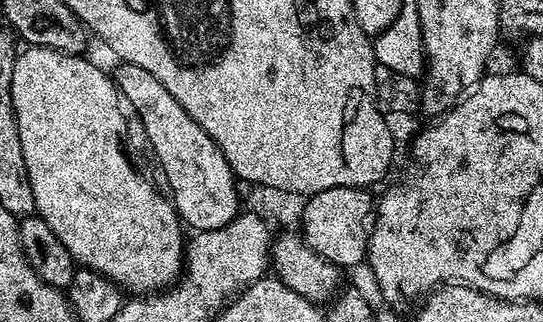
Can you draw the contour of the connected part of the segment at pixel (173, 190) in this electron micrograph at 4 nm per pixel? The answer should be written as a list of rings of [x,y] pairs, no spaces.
[[[119,62],[116,67],[113,70],[115,84],[129,106],[131,101],[132,108],[139,113],[143,134],[167,177],[166,189],[180,219],[195,232],[225,228],[225,224],[241,212],[241,206],[240,187],[221,148],[217,148],[209,132],[205,132],[205,128],[201,128],[201,124],[197,124],[197,120],[193,120],[193,116],[189,116],[189,112],[185,112],[173,96],[169,96],[168,90],[155,79],[153,72],[145,72],[145,68],[137,68],[137,64],[128,62]]]

